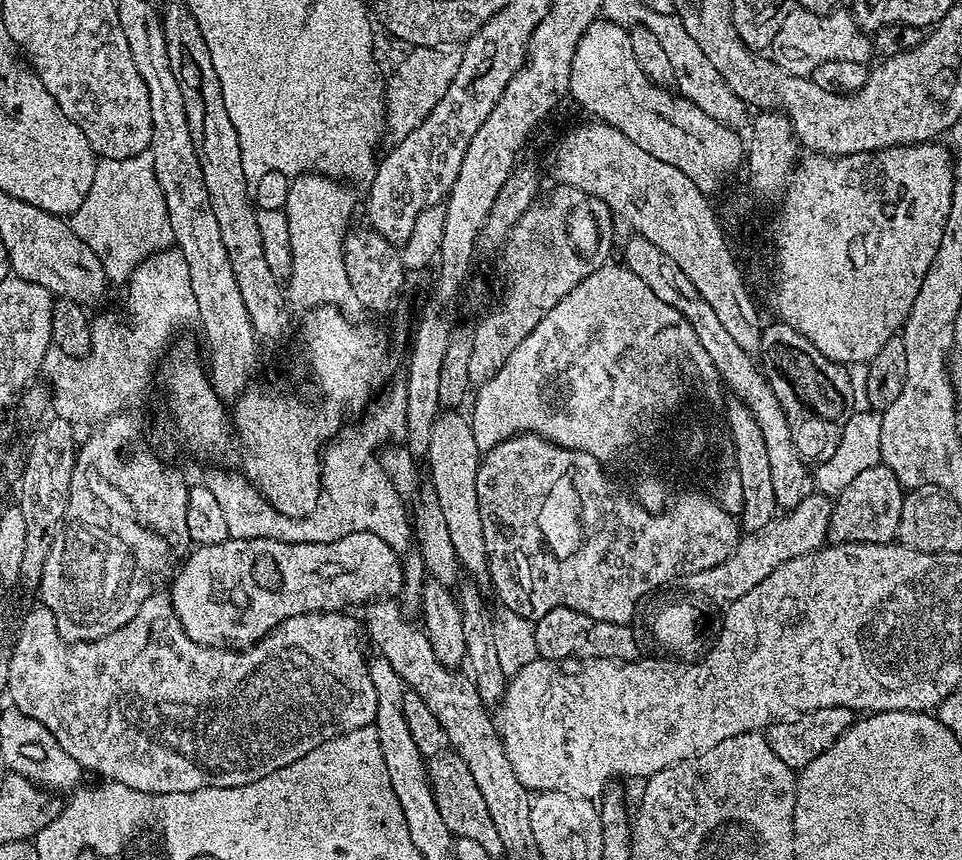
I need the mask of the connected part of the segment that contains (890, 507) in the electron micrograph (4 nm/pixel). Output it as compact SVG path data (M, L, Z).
M882 462L871 466L851 482L846 490L835 497L832 505L832 517L829 522L827 539L834 544L890 544L896 540L898 518L902 518L902 502L905 489L898 482L894 470L890 470Z

